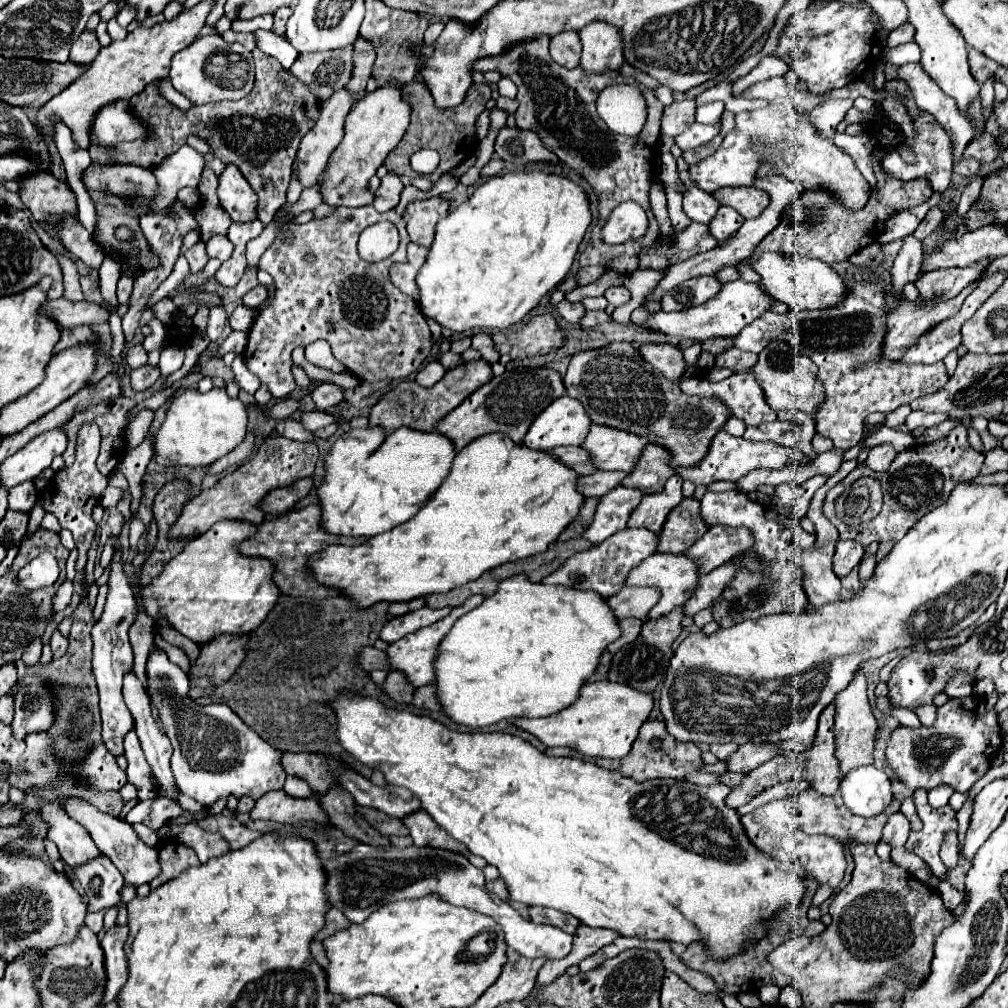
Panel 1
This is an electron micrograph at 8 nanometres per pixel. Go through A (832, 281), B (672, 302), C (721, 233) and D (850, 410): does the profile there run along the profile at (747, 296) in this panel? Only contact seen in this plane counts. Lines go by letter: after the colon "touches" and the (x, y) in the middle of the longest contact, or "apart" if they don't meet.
A: touches (772, 296)
B: touches (695, 305)
C: apart
D: touches (751, 322)

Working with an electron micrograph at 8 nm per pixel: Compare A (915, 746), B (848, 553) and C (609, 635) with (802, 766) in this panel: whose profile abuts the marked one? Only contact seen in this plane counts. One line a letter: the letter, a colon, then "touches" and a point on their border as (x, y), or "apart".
A: apart
B: apart
C: apart

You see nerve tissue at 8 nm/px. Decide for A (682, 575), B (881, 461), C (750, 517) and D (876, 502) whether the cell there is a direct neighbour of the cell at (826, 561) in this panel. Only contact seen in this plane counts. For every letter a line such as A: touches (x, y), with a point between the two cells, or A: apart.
A: apart
B: apart
C: touches (802, 575)
D: apart

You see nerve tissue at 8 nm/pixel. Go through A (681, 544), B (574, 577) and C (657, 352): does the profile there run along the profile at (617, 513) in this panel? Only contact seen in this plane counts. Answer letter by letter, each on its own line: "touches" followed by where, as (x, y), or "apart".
A: apart
B: touches (612, 535)
C: apart

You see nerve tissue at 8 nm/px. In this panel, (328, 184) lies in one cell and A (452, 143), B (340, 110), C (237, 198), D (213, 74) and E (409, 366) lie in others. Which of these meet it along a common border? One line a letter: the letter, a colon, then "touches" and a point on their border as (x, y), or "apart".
A: touches (408, 125)
B: touches (342, 137)
C: apart
D: apart
E: touches (354, 207)

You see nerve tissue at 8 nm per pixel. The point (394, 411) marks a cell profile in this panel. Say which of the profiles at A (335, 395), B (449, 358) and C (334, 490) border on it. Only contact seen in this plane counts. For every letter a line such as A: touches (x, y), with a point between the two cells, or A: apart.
A: apart
B: touches (455, 365)
C: touches (401, 426)

